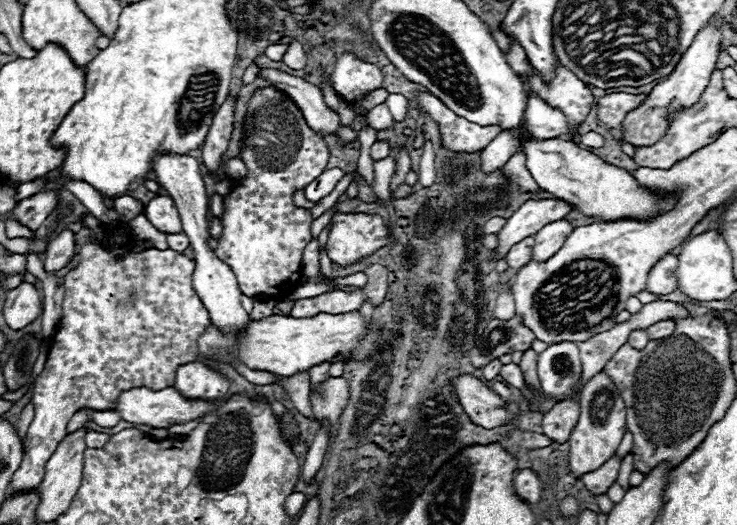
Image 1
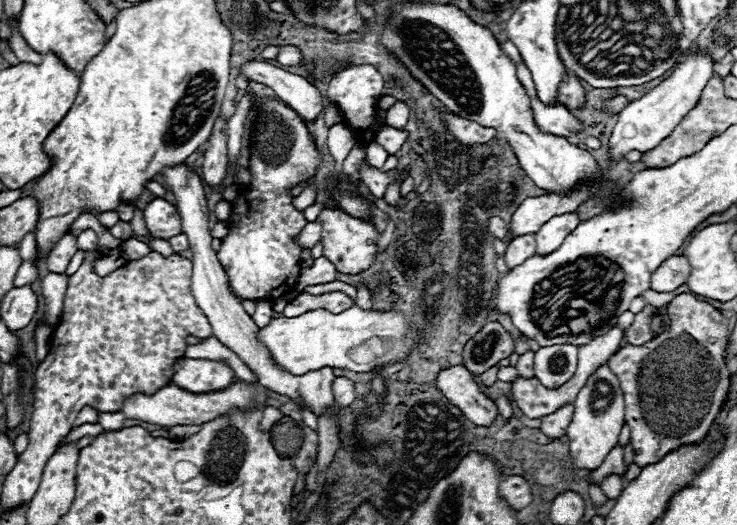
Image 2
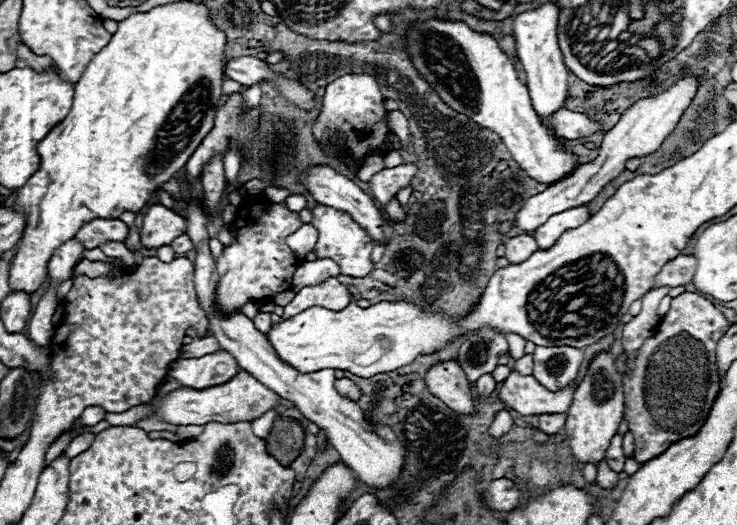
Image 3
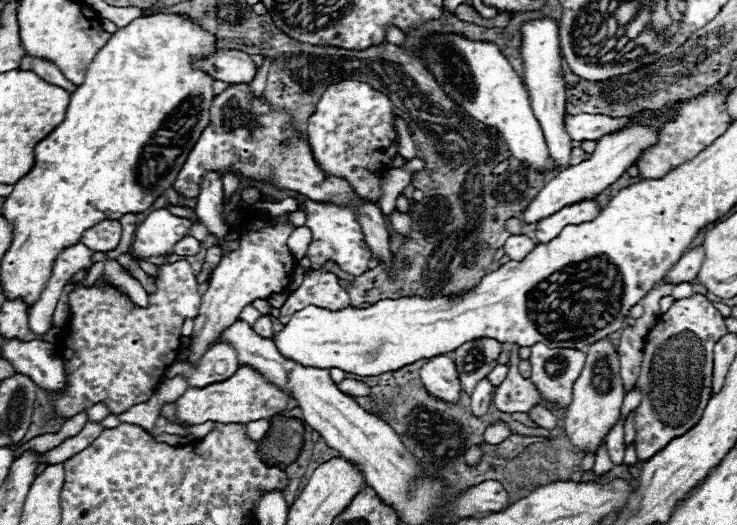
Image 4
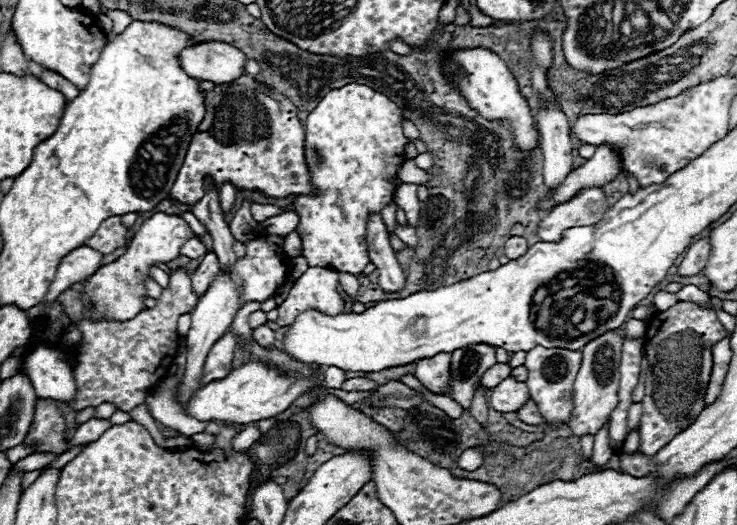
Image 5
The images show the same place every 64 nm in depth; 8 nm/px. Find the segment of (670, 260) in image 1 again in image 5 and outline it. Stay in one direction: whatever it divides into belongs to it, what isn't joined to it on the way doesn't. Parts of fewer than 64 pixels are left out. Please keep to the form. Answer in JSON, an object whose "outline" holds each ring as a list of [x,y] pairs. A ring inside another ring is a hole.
{"outline":[[[710,238],[696,240],[694,244],[688,246],[686,256],[682,258],[682,262],[678,266],[678,274],[680,276],[694,276],[694,274],[698,274],[704,268],[704,264],[708,262],[708,256],[710,254],[712,254]]]}

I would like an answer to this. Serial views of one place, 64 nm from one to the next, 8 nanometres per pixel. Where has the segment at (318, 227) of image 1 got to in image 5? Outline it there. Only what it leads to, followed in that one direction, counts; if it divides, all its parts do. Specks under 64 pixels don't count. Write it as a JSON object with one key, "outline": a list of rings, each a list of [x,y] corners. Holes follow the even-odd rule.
{"outline":[[[290,232],[286,238],[284,238],[284,250],[288,252],[290,258],[296,258],[302,254],[302,240],[296,232]]]}

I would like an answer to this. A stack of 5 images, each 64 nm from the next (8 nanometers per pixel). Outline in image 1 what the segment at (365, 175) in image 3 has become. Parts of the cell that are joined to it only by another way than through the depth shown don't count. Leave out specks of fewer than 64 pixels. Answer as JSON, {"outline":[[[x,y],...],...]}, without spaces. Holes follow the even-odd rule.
{"outline":[[[374,142],[372,148],[370,148],[370,156],[372,156],[374,162],[376,160],[384,160],[388,154],[390,154],[390,148],[388,148],[386,142]]]}

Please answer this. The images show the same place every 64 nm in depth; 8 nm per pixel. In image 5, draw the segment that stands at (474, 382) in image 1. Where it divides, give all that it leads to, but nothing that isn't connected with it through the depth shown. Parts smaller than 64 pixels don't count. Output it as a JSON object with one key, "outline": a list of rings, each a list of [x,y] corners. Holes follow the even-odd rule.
{"outline":[[[438,354],[432,358],[424,358],[414,362],[416,370],[414,376],[432,392],[440,392],[446,388],[448,378],[450,378],[450,354]]]}

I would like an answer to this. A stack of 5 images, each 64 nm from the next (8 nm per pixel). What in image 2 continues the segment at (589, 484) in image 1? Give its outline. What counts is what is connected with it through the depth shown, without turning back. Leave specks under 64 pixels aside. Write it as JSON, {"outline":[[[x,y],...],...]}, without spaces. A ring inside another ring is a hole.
{"outline":[[[622,446],[612,448],[612,452],[608,452],[606,460],[602,462],[600,468],[592,470],[592,478],[596,482],[600,482],[604,476],[608,474],[622,474],[624,472],[624,458],[622,458]]]}

